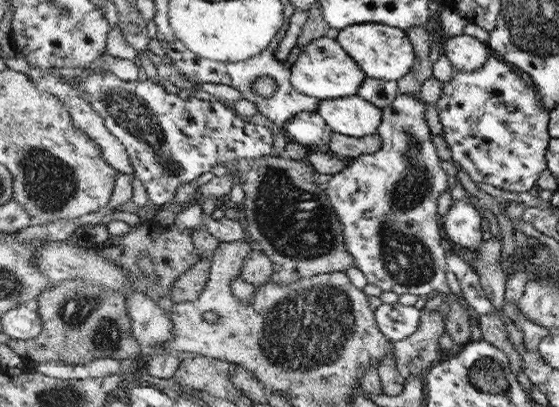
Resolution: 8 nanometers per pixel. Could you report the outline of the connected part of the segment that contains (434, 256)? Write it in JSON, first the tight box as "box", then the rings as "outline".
{"box":[324,94,451,317],"outline":[[[398,94],[391,104],[382,109],[382,123],[377,132],[382,141],[380,151],[348,160],[346,168],[332,175],[324,188],[346,229],[348,251],[356,258],[356,267],[367,278],[367,284],[380,287],[383,292],[413,293],[423,298],[439,291],[442,295],[440,309],[447,317],[451,293],[445,279],[445,249],[439,247],[441,235],[437,221],[437,199],[448,191],[449,175],[443,171],[441,159],[437,157],[437,149],[425,120],[424,101],[413,94]]]}

